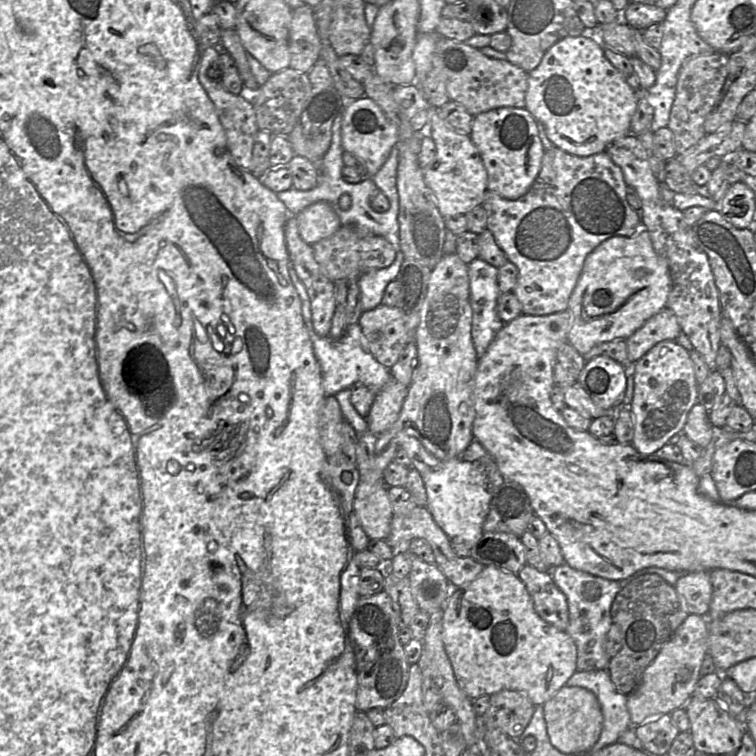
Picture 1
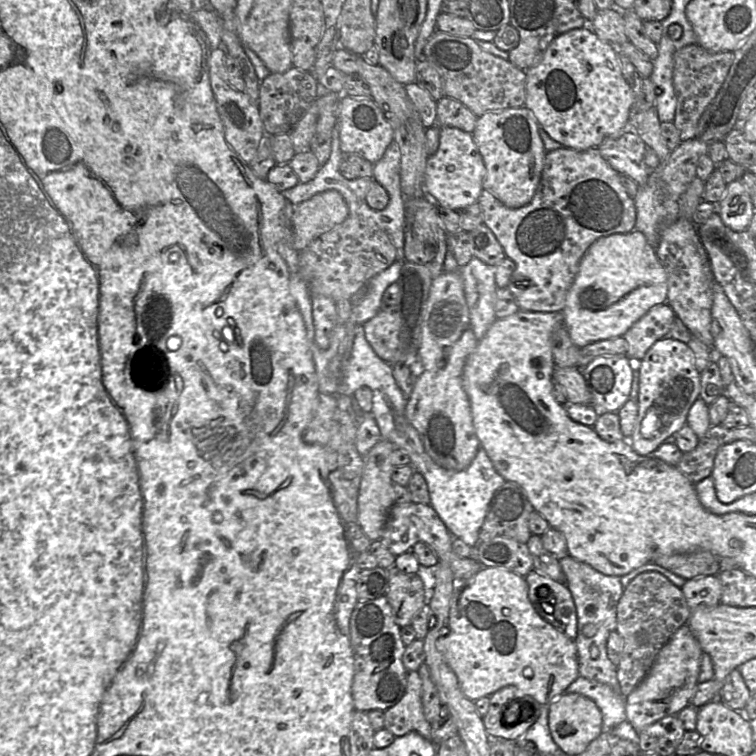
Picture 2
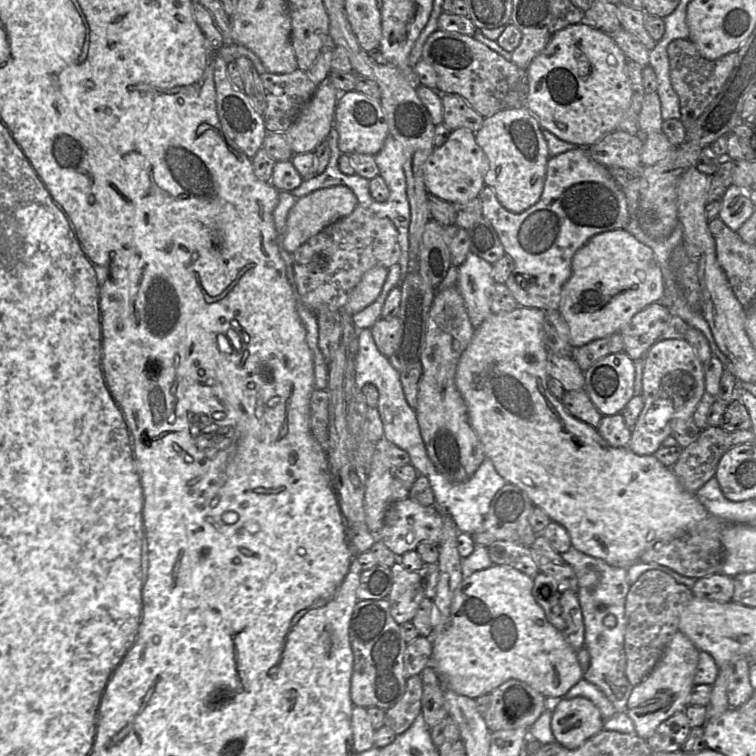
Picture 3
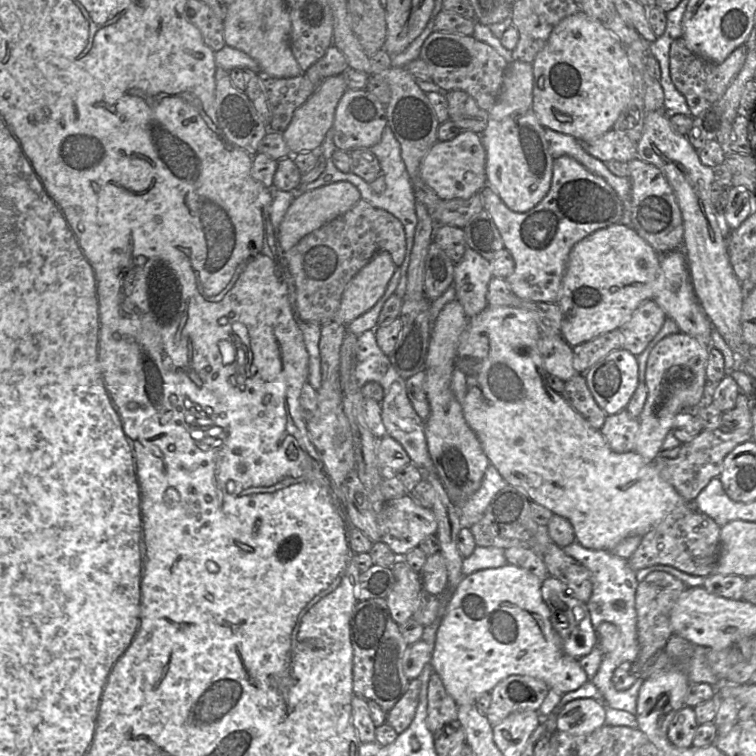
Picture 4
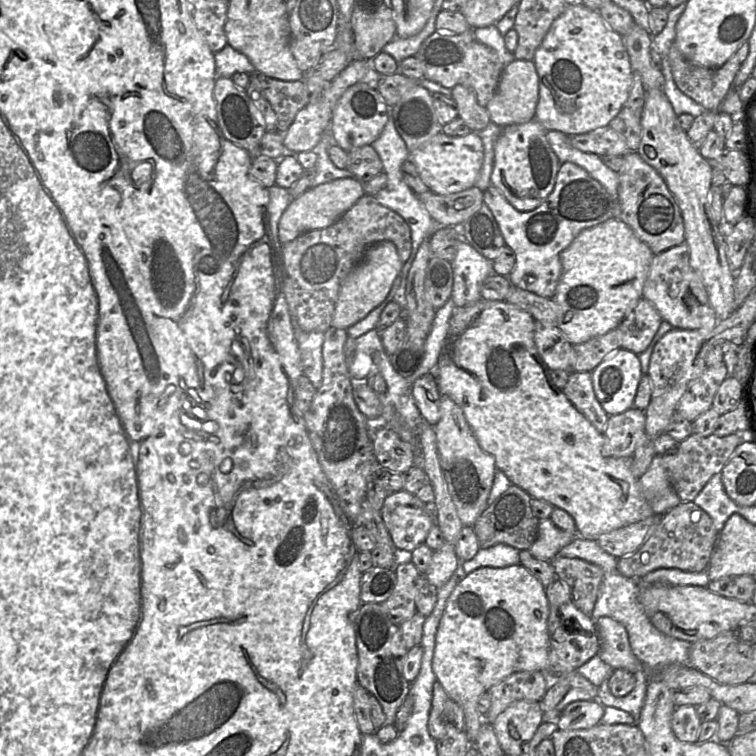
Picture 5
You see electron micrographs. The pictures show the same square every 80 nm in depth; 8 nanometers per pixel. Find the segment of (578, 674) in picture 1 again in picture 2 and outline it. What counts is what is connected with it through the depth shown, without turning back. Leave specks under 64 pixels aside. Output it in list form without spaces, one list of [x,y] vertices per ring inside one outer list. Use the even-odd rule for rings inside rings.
[[[579,675],[566,692],[581,694],[595,702],[602,714],[603,732],[611,732],[615,726],[627,720],[625,698],[606,684]]]

